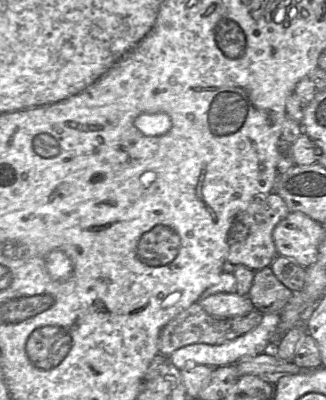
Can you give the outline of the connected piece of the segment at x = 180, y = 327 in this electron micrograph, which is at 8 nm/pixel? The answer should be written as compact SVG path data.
M195 302L164 326L159 334L158 350L161 354L169 356L175 350L190 344L216 345L231 341L257 327L262 320L262 315L254 308L250 313L243 316L216 318L208 314L198 302Z

